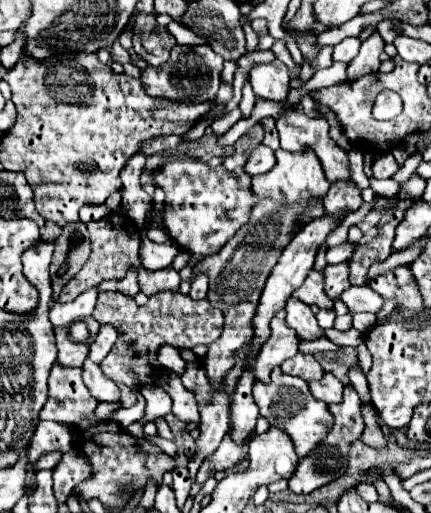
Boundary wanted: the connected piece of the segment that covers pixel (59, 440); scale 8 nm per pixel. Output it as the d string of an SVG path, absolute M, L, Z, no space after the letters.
M39 422L35 436L31 438L31 444L27 448L27 478L25 478L25 490L31 488L33 476L35 476L35 464L37 460L53 450L71 450L73 434L69 426L63 426L59 422Z

